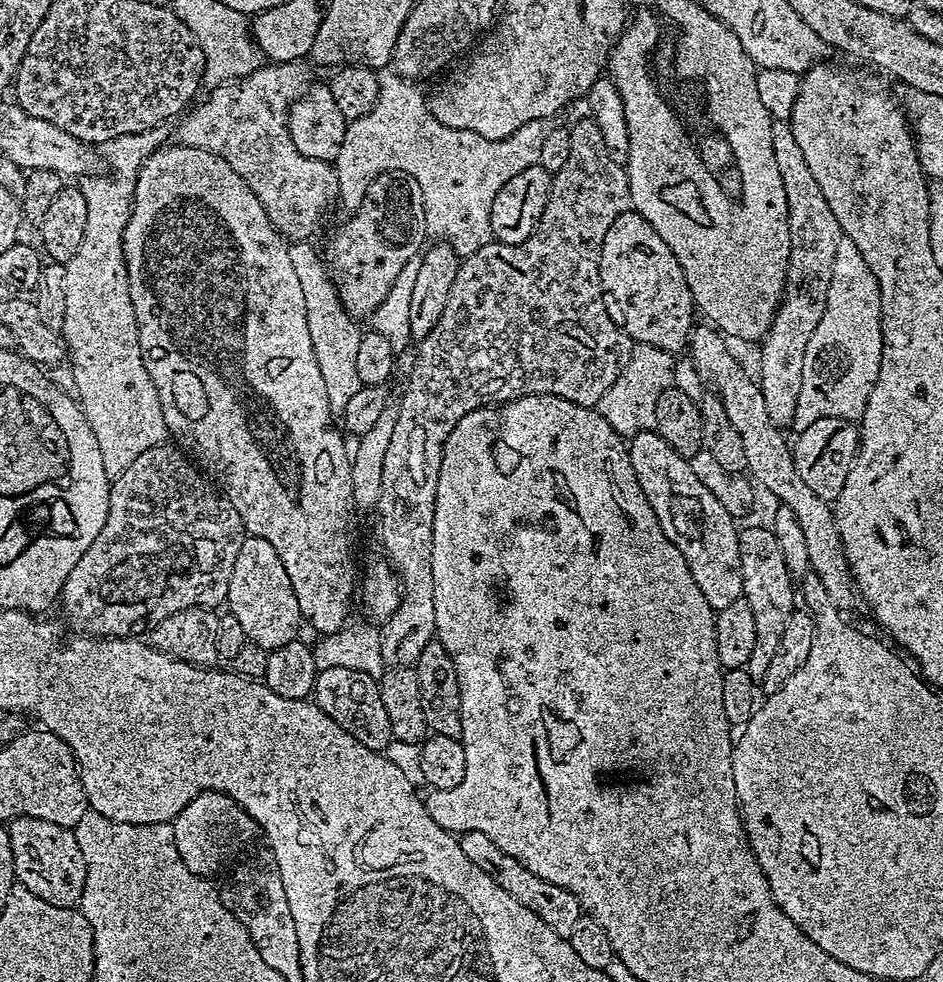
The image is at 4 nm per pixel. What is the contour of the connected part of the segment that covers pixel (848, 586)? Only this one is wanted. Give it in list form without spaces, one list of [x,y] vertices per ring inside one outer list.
[[[693,327],[690,337],[693,370],[706,383],[716,387],[713,388],[715,395],[720,397],[722,406],[726,408],[726,418],[730,418],[730,426],[736,431],[738,438],[742,438],[747,475],[757,485],[760,483],[774,499],[781,500],[779,503],[789,508],[798,518],[806,541],[811,571],[817,572],[822,578],[822,586],[826,586],[826,598],[830,598],[836,608],[847,610],[852,603],[857,603],[858,593],[829,501],[818,498],[818,494],[814,494],[814,490],[810,490],[810,486],[802,482],[798,466],[794,466],[792,444],[784,441],[781,429],[776,428],[774,422],[770,422],[766,398],[762,398],[759,383],[753,377],[751,380],[747,370],[736,361],[735,354],[728,349],[729,341],[715,327],[703,327]]]

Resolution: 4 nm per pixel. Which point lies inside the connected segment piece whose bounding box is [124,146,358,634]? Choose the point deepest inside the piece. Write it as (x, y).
(222, 325)

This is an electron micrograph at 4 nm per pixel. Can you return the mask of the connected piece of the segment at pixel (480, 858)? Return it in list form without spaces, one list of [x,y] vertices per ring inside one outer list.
[[[466,832],[459,837],[459,842],[462,846],[462,854],[466,854],[466,858],[474,862],[474,866],[479,866],[485,874],[490,874],[490,878],[494,878],[494,882],[498,882],[498,886],[502,886],[502,890],[506,890],[510,898],[522,902],[526,910],[534,910],[534,914],[538,914],[538,918],[542,918],[542,922],[546,922],[546,926],[550,926],[554,934],[568,936],[574,930],[582,913],[578,898],[574,898],[570,890],[562,890],[562,886],[554,886],[554,882],[546,882],[546,878],[538,878],[538,874],[530,874],[530,870],[526,870],[522,862],[498,850],[498,846],[494,846],[494,842],[486,838],[486,834]]]

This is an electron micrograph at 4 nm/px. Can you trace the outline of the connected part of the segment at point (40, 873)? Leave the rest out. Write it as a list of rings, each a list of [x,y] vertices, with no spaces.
[[[29,816],[9,820],[6,827],[10,850],[14,854],[15,883],[30,890],[30,894],[38,894],[38,898],[42,898],[42,902],[50,902],[50,906],[76,908],[86,886],[86,858],[82,858],[75,831]]]

